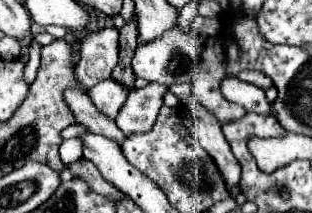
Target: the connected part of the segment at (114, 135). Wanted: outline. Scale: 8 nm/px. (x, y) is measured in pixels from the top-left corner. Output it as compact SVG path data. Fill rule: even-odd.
M69 88L67 92L63 92L63 100L69 106L71 114L75 116L77 124L83 124L93 134L101 134L101 136L107 136L107 138L115 140L119 146L123 144L125 134L117 128L117 124L113 120L109 120L107 116L103 116L93 106L93 102L87 96L87 92L83 92L81 88Z

